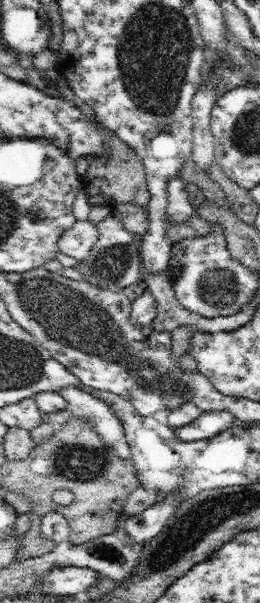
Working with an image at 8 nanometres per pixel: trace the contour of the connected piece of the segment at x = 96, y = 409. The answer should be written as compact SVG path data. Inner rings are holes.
M75 386L63 388L58 391L58 394L65 398L67 408L77 418L91 422L91 426L95 426L101 441L109 444L115 450L115 454L119 454L123 459L130 458L130 447L125 437L123 424L107 402Z

